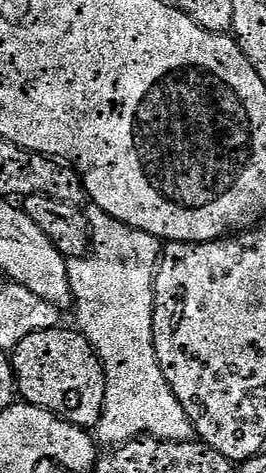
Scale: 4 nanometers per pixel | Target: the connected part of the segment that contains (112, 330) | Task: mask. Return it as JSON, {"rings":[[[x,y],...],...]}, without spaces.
{"rings":[[[96,205],[88,208],[87,218],[91,228],[91,257],[72,260],[69,263],[69,276],[77,311],[76,326],[104,363],[105,384],[109,386],[99,435],[109,435],[109,445],[122,445],[142,437],[170,439],[173,443],[192,440],[195,435],[193,423],[175,397],[155,349],[155,288],[157,269],[163,254],[162,244],[155,236],[112,219]]]}

